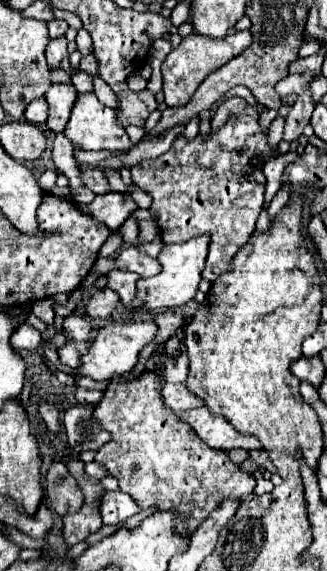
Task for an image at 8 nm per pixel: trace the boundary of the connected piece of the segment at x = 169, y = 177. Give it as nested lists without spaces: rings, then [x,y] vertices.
[[[248,106],[240,116],[230,116],[226,126],[222,126],[218,132],[212,132],[208,140],[202,140],[200,136],[196,136],[194,140],[186,140],[180,136],[178,140],[174,140],[170,152],[164,152],[154,160],[144,160],[132,170],[134,184],[152,196],[150,214],[160,226],[164,244],[186,242],[206,232],[212,234],[206,270],[202,272],[202,278],[206,278],[208,282],[214,282],[220,274],[230,270],[234,254],[248,244],[258,214],[264,208],[264,174],[260,166],[252,166],[250,162],[252,156],[258,154],[266,156],[268,160],[276,154],[276,148],[268,146],[266,132],[262,132],[258,126],[258,112],[252,106]]]

